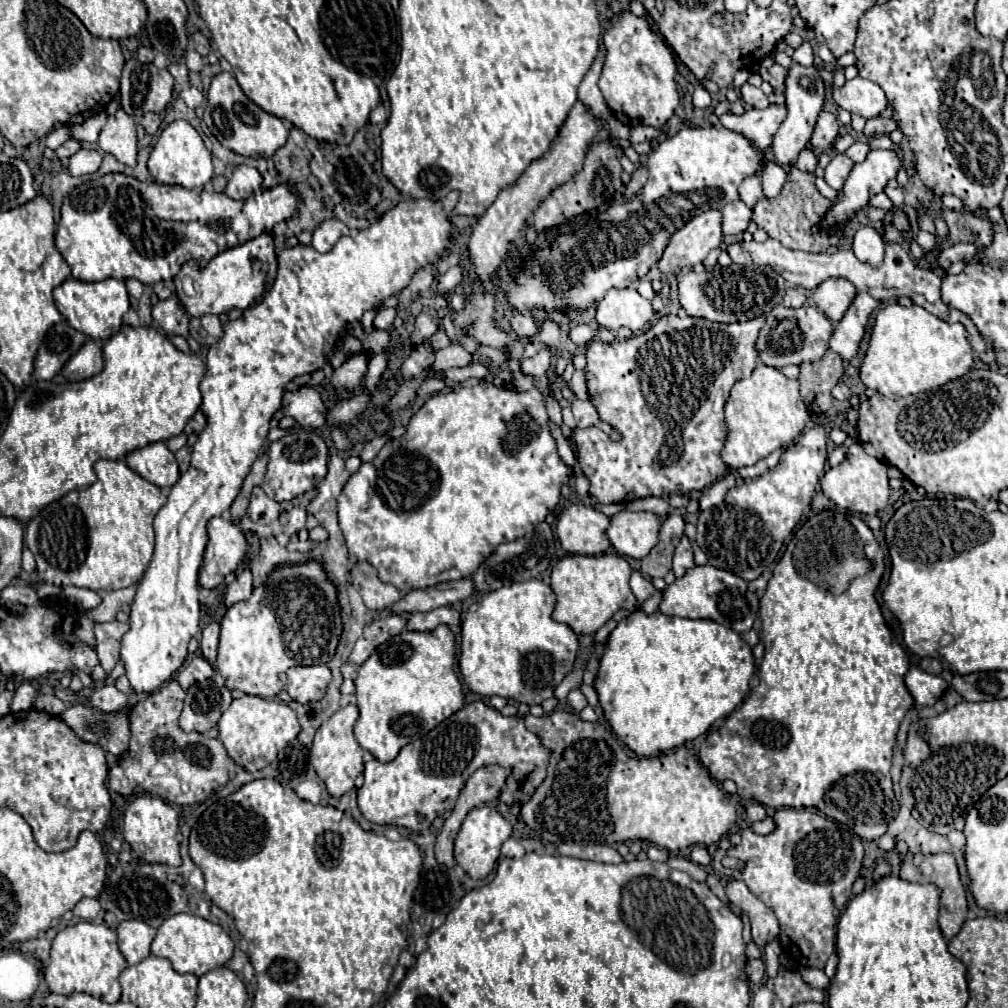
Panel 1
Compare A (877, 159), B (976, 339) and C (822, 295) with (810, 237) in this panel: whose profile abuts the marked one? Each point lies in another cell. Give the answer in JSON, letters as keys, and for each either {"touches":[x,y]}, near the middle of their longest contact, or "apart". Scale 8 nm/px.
{"A":{"touches":[820,227]},"B":{"touches":[795,249]},"C":"apart"}

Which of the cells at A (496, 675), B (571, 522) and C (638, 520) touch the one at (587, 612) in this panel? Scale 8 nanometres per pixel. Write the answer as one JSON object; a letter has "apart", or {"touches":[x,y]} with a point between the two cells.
{"A":{"touches":[560,621]},"B":{"touches":[587,554]},"C":{"touches":[618,553]}}

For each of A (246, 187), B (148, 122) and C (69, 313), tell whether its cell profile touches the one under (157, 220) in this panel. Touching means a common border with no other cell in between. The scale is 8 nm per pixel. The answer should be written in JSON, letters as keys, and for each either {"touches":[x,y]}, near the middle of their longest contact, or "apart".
{"A":{"touches":[241,199]},"B":"apart","C":{"touches":[97,281]}}

